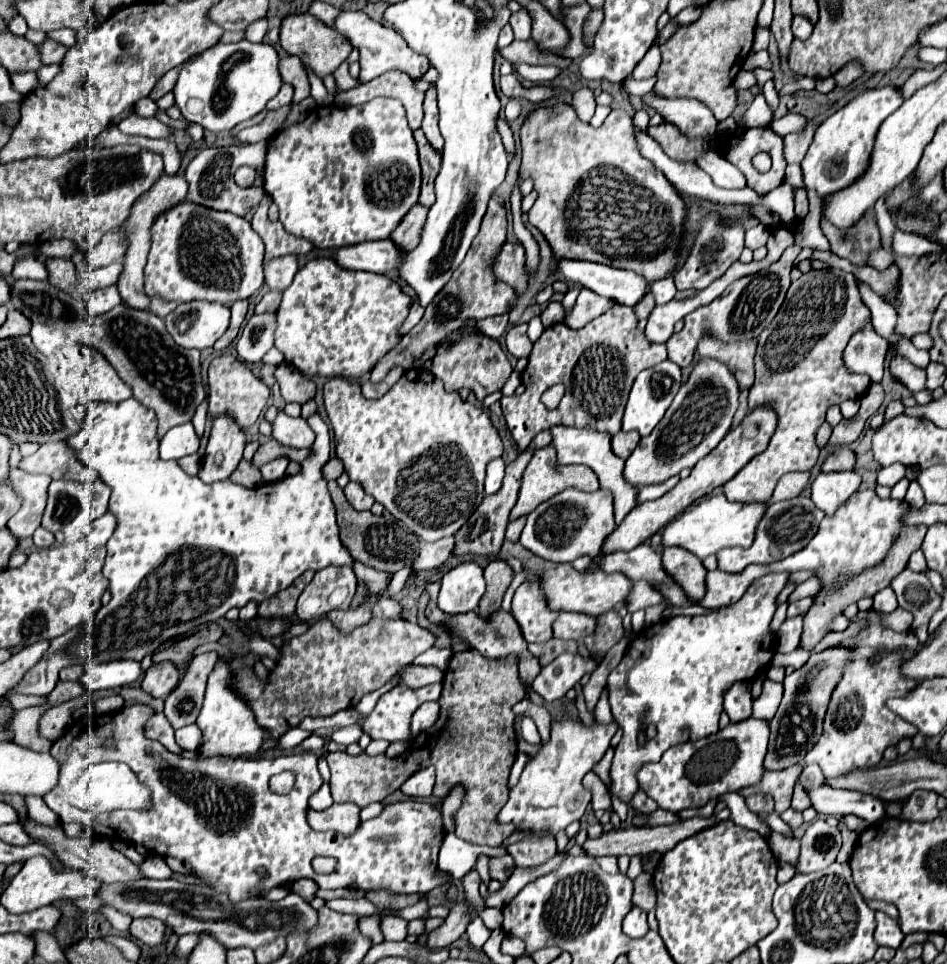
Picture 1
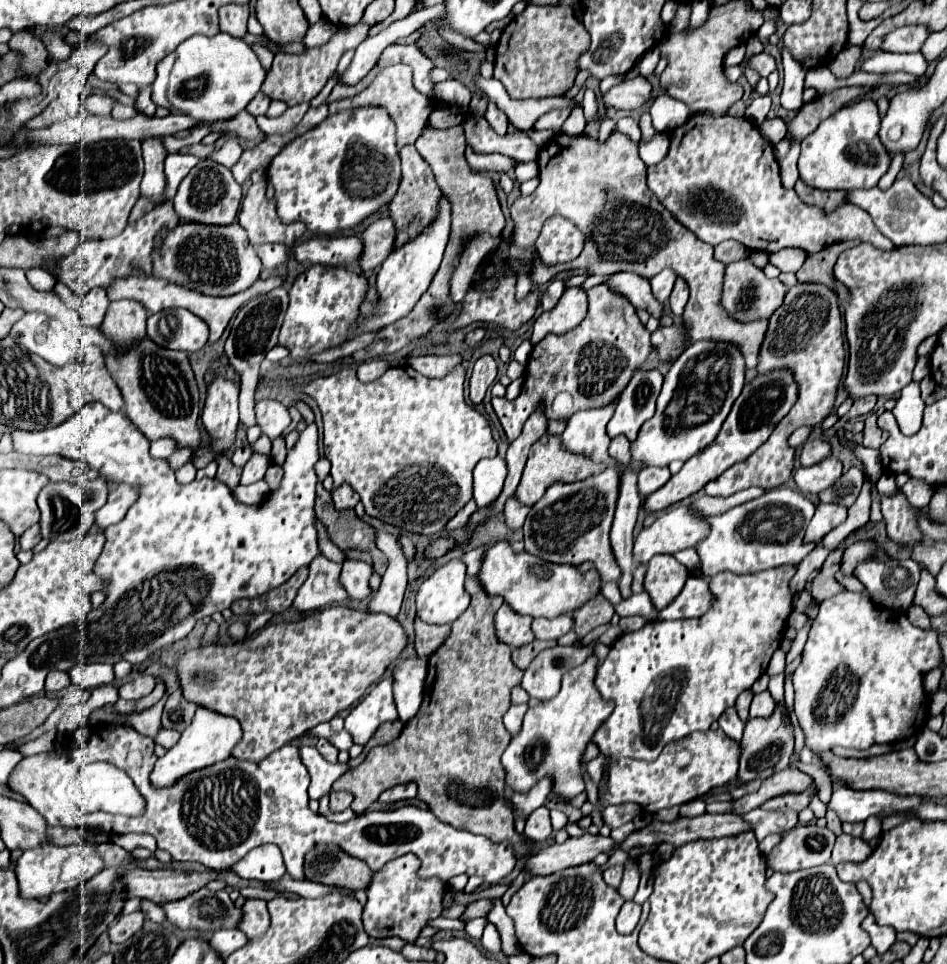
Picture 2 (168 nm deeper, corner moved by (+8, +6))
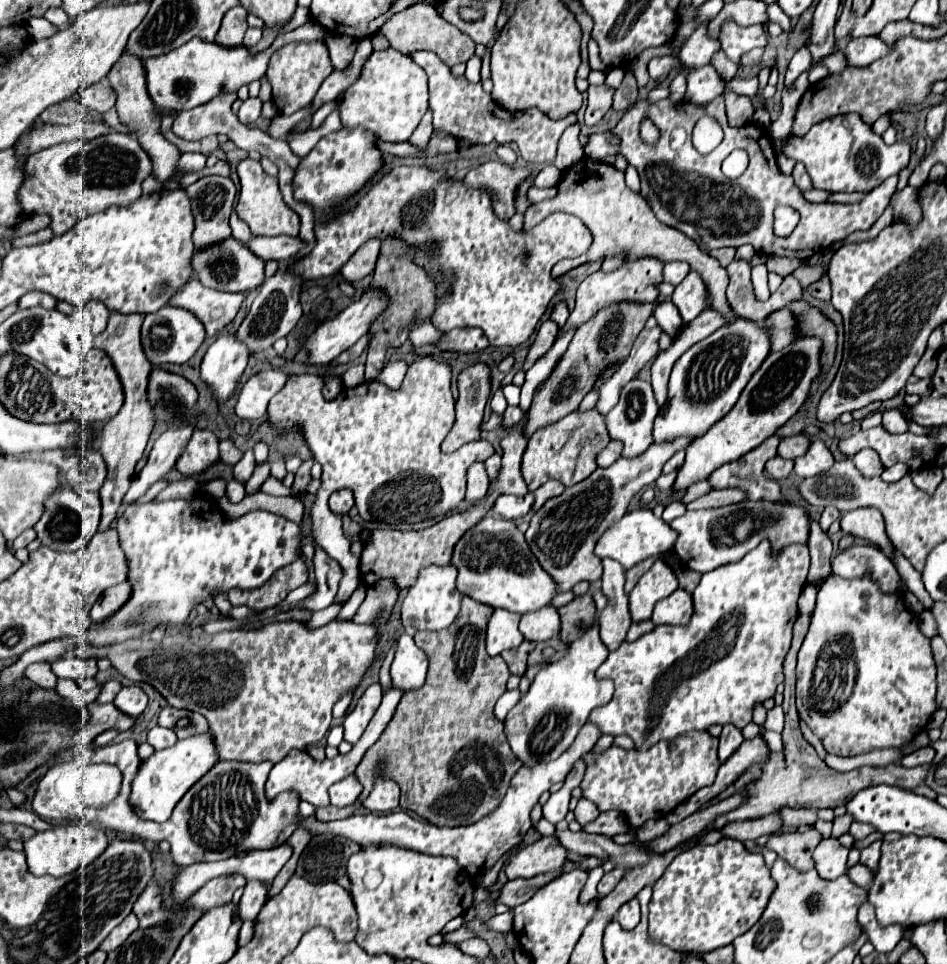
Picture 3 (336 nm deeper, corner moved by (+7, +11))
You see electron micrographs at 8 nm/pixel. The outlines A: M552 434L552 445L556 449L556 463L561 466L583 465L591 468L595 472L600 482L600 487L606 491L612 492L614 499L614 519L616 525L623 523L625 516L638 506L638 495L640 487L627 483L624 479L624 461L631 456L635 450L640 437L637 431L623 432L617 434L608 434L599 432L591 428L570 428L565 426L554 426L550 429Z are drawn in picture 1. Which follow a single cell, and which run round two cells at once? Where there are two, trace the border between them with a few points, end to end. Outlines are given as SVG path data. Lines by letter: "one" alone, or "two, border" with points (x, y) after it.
A: two, border (612, 435), (611, 449), (623, 461)

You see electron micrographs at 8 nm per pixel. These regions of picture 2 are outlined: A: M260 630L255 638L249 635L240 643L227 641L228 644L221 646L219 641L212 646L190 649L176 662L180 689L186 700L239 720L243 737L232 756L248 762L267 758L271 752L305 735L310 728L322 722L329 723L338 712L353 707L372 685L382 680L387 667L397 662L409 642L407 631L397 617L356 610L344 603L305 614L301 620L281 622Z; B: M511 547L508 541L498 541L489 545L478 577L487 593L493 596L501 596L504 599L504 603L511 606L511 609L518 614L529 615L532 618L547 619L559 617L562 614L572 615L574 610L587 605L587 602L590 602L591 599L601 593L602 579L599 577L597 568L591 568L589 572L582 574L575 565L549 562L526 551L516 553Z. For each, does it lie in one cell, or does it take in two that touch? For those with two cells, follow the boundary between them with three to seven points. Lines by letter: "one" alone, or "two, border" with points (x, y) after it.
A: one
B: one

